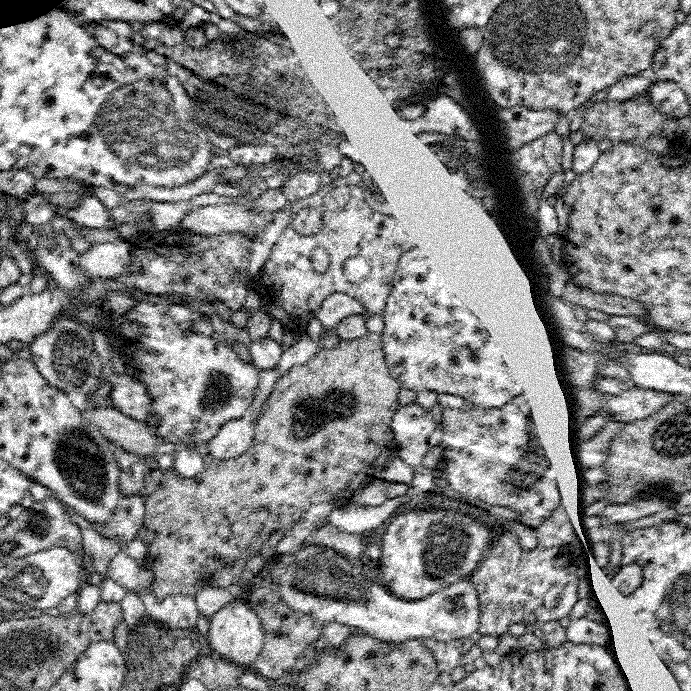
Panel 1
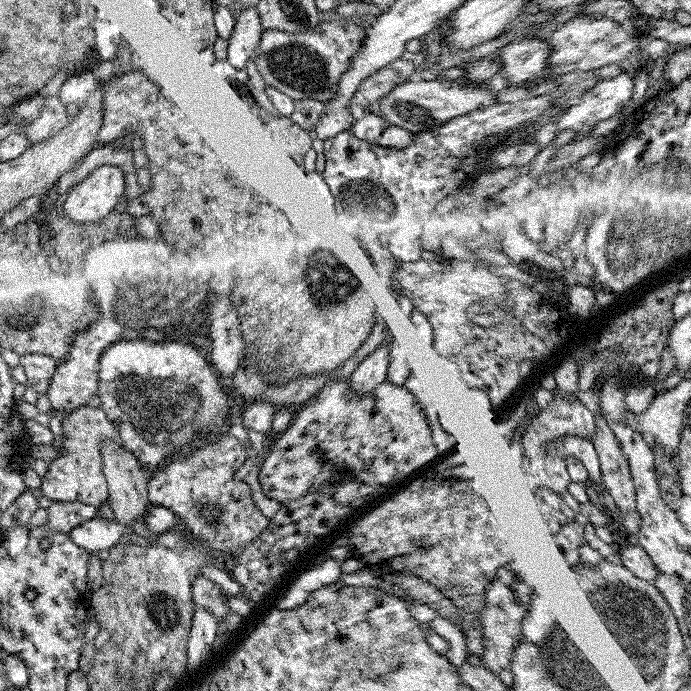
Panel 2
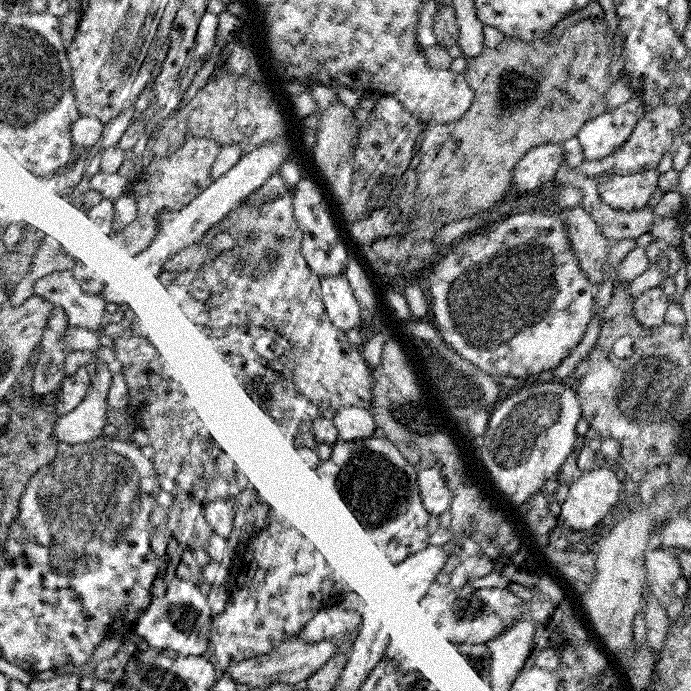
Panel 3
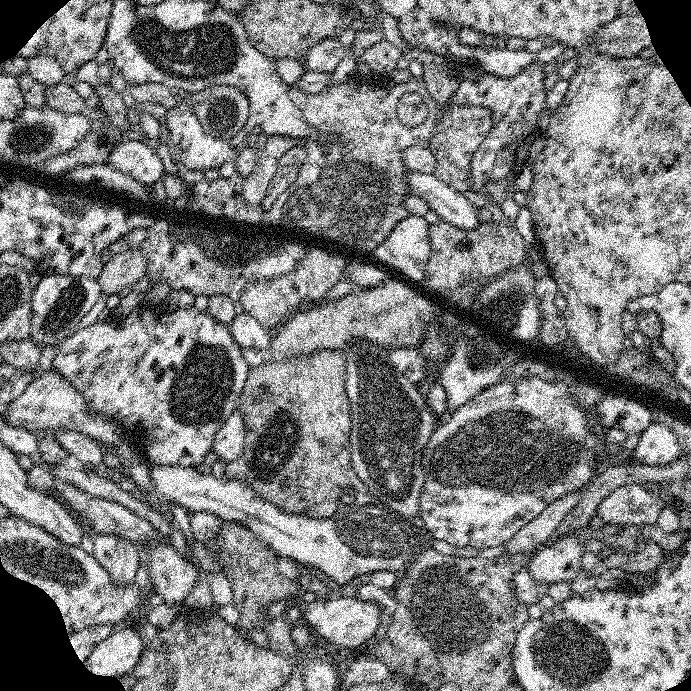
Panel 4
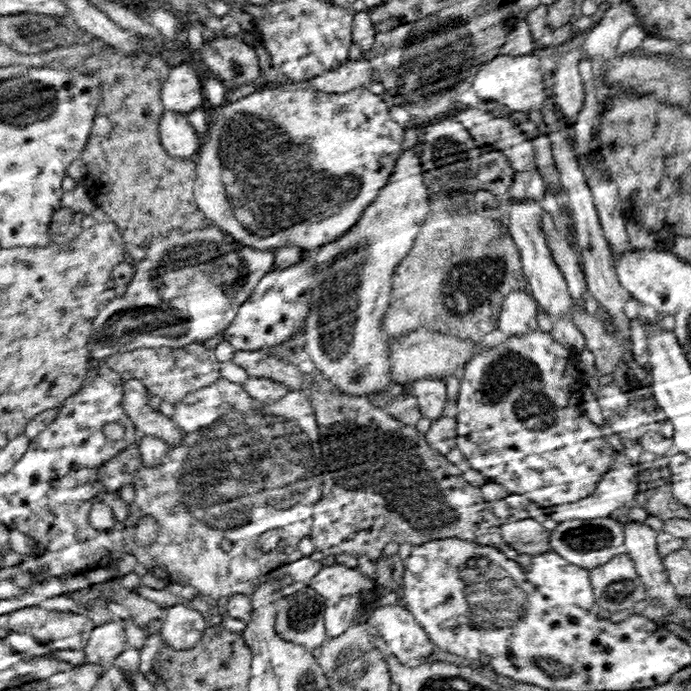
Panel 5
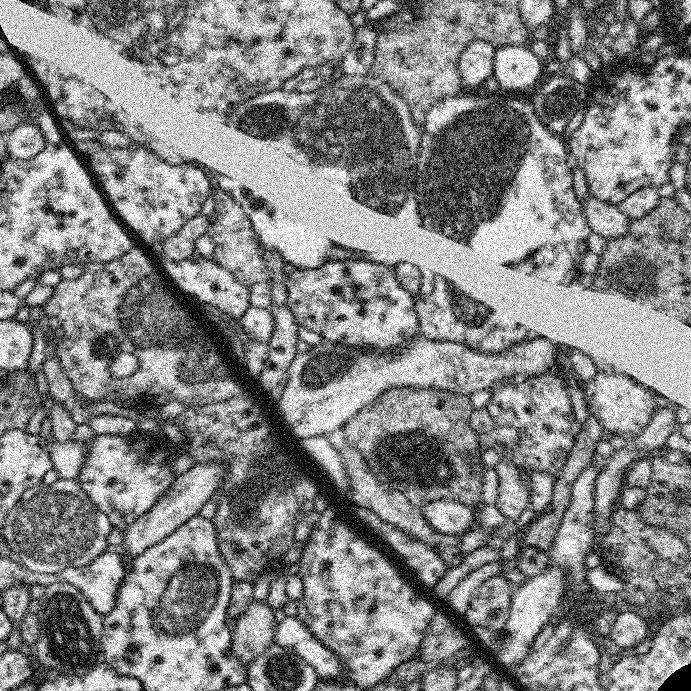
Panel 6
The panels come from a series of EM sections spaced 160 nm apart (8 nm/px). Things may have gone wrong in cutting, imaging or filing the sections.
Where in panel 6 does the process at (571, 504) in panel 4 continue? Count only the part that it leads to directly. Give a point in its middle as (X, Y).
(608, 222)

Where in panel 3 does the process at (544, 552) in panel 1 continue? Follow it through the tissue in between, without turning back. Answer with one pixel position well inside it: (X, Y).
(631, 191)

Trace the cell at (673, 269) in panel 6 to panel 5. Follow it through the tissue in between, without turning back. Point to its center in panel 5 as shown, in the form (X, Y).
(425, 52)

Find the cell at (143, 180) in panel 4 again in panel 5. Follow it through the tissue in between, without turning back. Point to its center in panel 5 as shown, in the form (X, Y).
(407, 642)

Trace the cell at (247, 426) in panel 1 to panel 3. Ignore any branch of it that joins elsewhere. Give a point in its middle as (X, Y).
(434, 497)

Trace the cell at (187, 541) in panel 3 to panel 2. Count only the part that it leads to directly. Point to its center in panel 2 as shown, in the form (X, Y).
(563, 216)

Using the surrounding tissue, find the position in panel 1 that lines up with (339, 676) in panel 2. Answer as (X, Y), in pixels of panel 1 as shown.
(647, 226)

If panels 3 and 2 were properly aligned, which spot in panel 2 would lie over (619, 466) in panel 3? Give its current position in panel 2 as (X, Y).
(46, 221)

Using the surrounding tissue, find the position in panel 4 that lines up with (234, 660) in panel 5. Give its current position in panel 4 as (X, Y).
(269, 35)

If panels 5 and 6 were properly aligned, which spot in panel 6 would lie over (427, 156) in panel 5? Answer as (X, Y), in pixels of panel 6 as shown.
(521, 366)

